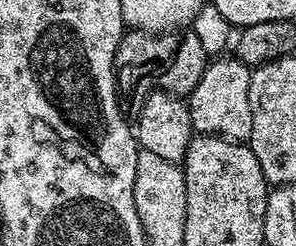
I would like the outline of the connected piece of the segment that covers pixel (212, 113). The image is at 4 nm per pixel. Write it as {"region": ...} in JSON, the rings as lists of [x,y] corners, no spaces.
{"region":[[[228,57],[208,62],[201,81],[189,96],[191,126],[200,135],[219,135],[222,139],[250,140],[253,133],[253,113],[249,109],[249,81],[252,68],[239,59]]]}

